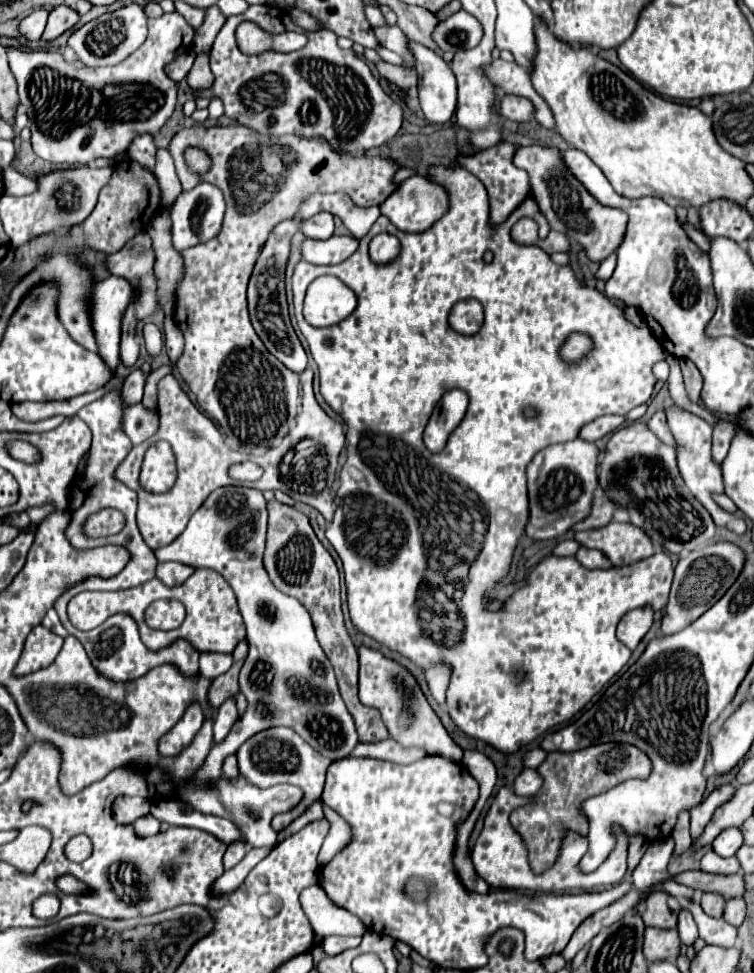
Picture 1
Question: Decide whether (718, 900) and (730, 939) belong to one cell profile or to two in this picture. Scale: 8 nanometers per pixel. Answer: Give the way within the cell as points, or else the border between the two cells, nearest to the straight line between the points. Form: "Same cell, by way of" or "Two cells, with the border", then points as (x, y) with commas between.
Two cells, with the border (698, 898), (700, 905), (704, 910), (704, 913), (707, 913), (708, 915), (711, 915), (715, 918), (723, 918)

